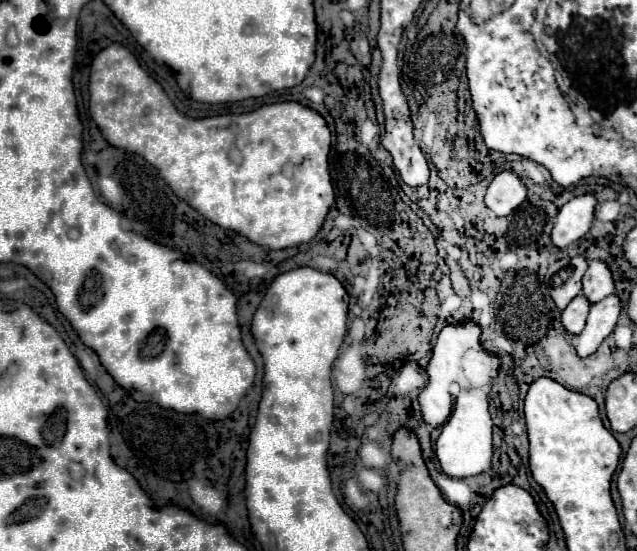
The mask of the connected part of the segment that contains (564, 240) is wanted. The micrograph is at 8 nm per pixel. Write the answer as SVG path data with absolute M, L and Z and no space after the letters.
M593 195L573 197L555 217L555 225L551 231L551 243L559 249L569 247L573 241L581 239L593 223L593 209L595 209Z

